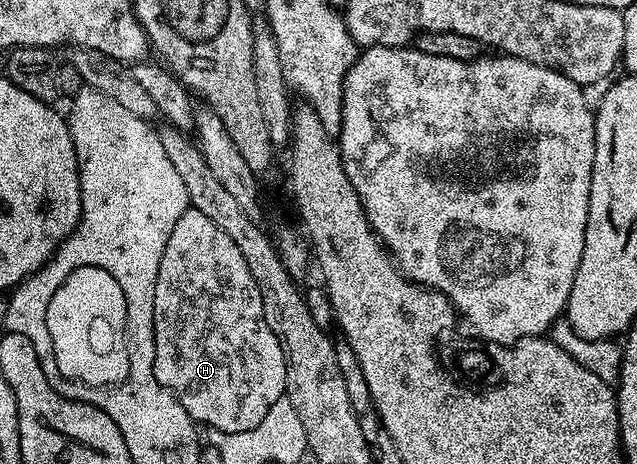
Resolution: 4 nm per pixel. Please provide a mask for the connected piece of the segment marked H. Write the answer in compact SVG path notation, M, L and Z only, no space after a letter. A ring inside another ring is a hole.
M189 207L171 231L156 278L160 280L160 287L155 287L158 295L154 295L152 305L166 305L170 299L180 301L180 297L176 297L182 291L180 287L192 287L194 303L198 303L202 309L200 327L194 327L194 335L190 335L188 331L174 331L172 327L166 327L168 323L162 323L164 319L160 317L160 327L153 331L155 351L152 355L158 358L158 369L164 369L162 379L172 383L176 377L176 387L188 389L188 393L192 393L188 395L192 399L184 399L183 407L197 424L204 423L203 426L207 428L230 434L253 430L266 417L270 407L283 398L287 392L287 379L280 340L266 323L262 295L254 275L250 274L250 267L247 266L242 251L238 250L230 235L222 231L209 216ZM188 273L194 273L194 279L190 279L194 283L180 285Z

